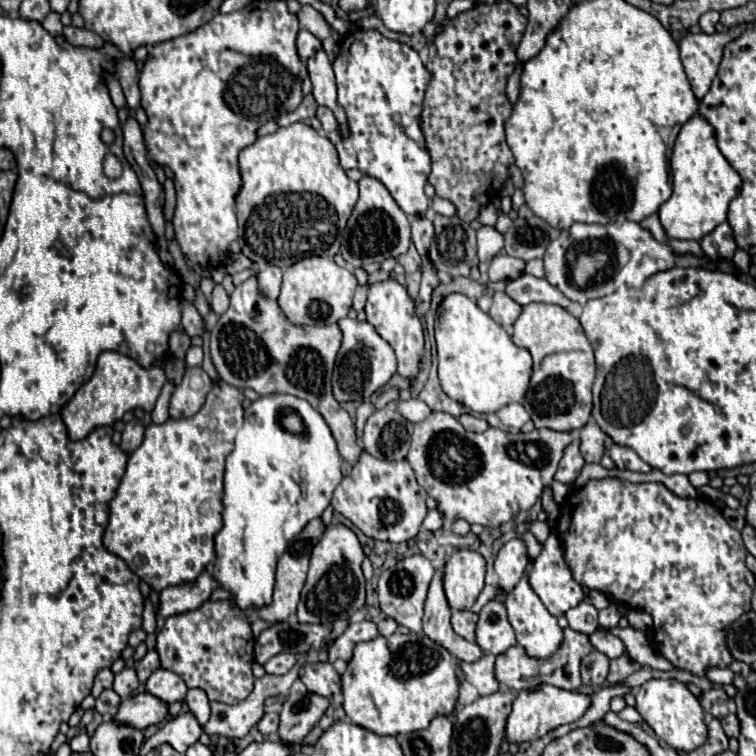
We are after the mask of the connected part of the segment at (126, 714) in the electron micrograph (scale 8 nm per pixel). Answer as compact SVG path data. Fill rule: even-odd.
M148 692L134 694L122 700L118 712L112 716L116 724L138 728L138 730L144 730L150 724L158 724L164 718L166 718L166 704Z

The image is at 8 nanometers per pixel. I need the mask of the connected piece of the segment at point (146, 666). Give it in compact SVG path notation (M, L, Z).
M148 650L148 654L136 664L136 674L138 674L138 680L140 682L146 682L150 678L150 674L154 670L160 668L160 660L158 660L158 654L156 650Z

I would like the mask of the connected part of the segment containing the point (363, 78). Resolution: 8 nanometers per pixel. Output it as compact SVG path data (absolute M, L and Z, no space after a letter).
M356 30L342 38L340 54L334 60L334 72L336 72L336 84L338 84L338 104L346 112L348 132L342 134L338 130L334 112L326 106L318 108L316 118L322 122L324 136L336 146L340 156L340 166L344 170L358 168L362 174L380 180L408 216L424 214L428 208L424 186L430 174L430 154L424 146L424 136L418 126L418 112L430 80L430 72L422 64L420 56L410 46L398 40L390 40L382 36L378 30Z

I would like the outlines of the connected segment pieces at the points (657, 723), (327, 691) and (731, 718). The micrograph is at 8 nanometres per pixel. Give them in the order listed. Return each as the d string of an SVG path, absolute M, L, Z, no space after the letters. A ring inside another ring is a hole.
M648 680L642 684L636 692L636 710L644 718L644 722L656 732L658 738L662 738L668 746L680 752L692 752L700 744L704 744L704 738L708 736L706 724L704 724L704 712L698 702L698 698L686 688L686 684L678 680Z
M308 662L300 680L314 694L330 698L334 692L340 692L340 676L334 672L330 662Z
M728 714L720 722L722 722L722 728L724 728L724 732L726 732L728 738L736 738L740 734L740 724L738 724L738 718L734 714Z

